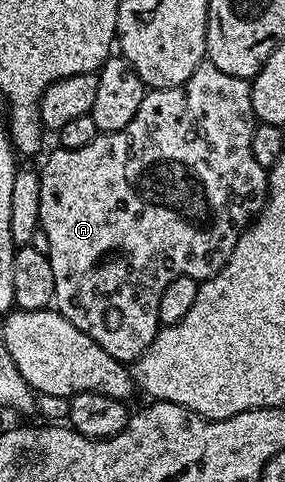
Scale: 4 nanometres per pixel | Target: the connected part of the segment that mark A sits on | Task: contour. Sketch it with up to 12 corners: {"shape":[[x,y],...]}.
{"shape":[[210,62],[39,169],[58,311],[134,362],[268,199]]}

